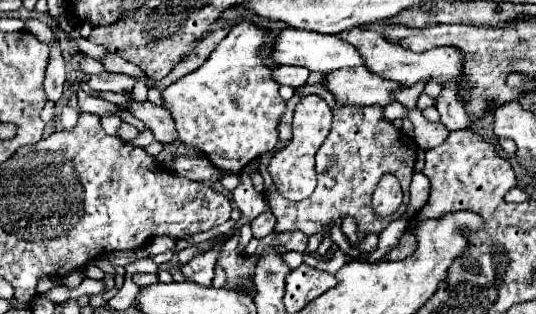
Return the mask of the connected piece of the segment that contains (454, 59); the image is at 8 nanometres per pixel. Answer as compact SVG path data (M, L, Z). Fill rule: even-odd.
M363 26L351 28L347 32L347 36L345 36L345 42L349 42L351 46L357 48L357 52L363 58L363 64L365 64L365 68L369 72L379 74L379 76L383 76L387 80L405 84L405 86L413 86L419 80L445 84L447 80L457 78L461 82L461 76L463 76L463 60L461 60L461 52L457 52L457 48L443 46L443 48L433 48L433 50L427 50L427 52L413 52L413 50L407 50L407 48L399 46L399 44L389 42L379 32L367 30Z

